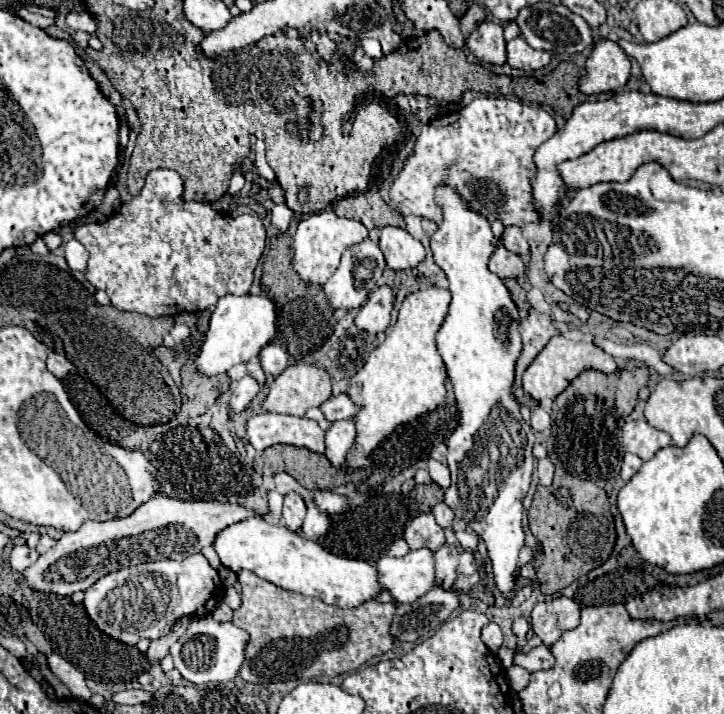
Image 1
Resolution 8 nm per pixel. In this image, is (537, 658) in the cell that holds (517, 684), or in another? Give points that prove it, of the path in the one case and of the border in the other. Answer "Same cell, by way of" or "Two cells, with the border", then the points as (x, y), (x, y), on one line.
Two cells, with the border (513, 664), (519, 665), (520, 667), (527, 669), (531, 674)

